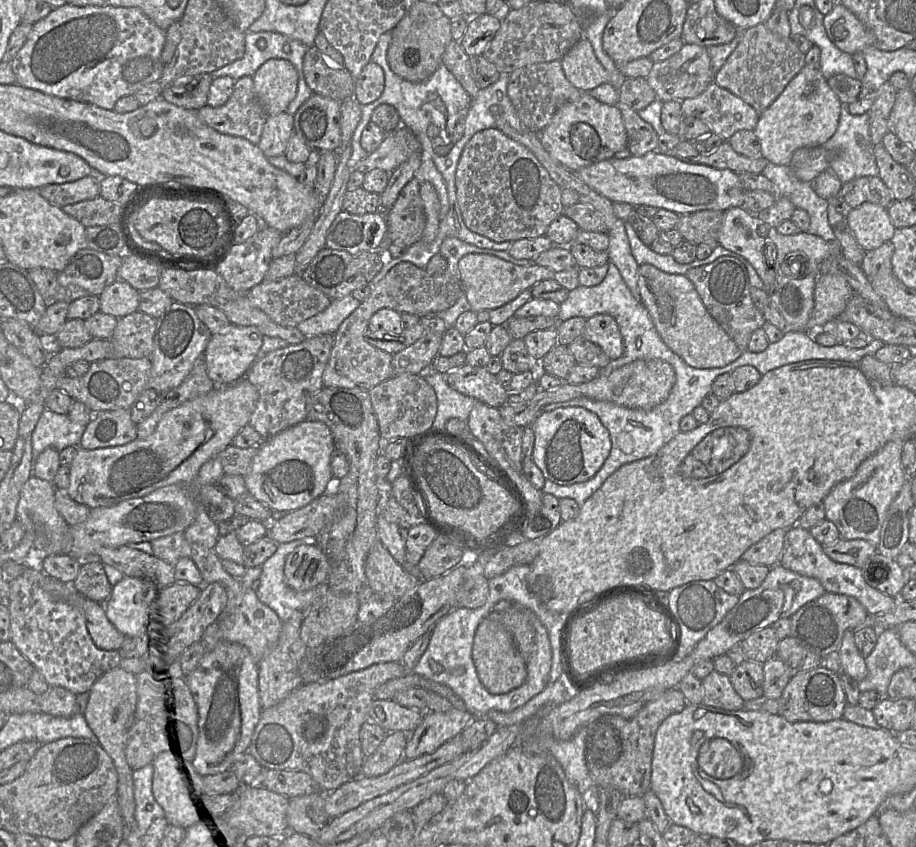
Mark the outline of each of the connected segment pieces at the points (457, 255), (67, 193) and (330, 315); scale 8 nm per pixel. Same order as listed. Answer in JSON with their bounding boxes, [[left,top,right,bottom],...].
[[439,237,534,280],[38,175,100,208],[297,294,360,339]]

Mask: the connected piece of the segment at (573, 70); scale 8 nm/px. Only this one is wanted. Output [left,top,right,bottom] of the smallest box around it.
[560,38,610,92]

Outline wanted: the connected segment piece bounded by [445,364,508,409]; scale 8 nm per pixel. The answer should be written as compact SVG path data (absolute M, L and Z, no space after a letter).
M465 364L445 376L451 388L488 406L498 409L507 403L508 390L486 367Z

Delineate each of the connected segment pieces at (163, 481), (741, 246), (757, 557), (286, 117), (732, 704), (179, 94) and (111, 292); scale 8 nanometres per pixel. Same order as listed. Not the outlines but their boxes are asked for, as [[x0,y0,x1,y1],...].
[[65,377,258,509],[718,207,842,331],[741,528,789,567],[257,112,293,158],[701,670,745,710],[161,73,212,110],[99,279,139,319]]

